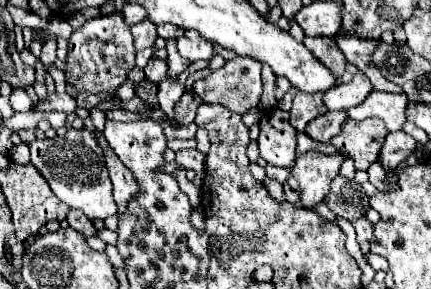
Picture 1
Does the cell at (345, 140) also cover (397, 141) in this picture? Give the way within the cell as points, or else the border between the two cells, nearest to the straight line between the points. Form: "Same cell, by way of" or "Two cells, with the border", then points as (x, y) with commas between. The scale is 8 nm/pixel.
Two cells, with the border (378, 161), (380, 149), (383, 147), (383, 142), (385, 141), (385, 138), (387, 137), (388, 133)

